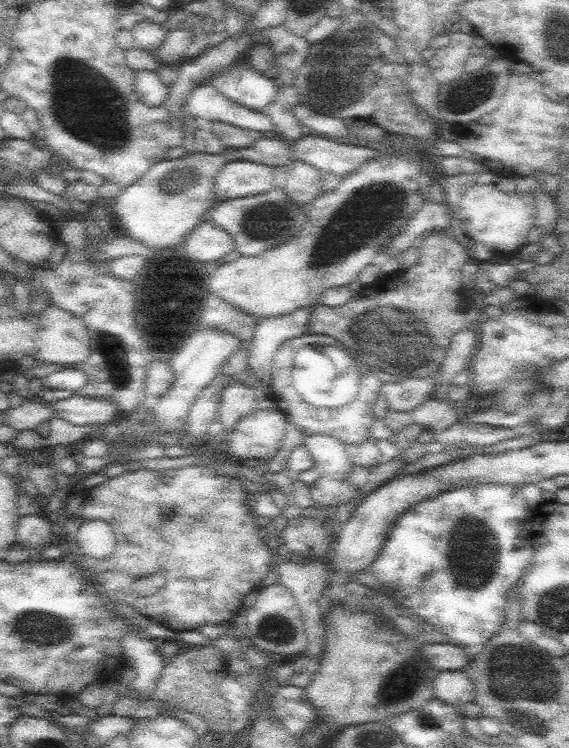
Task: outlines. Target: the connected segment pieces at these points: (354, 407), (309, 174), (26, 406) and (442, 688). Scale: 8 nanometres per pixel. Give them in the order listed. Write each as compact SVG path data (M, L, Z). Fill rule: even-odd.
M308 332L298 338L292 338L284 342L278 349L278 352L276 352L272 364L273 380L270 399L276 402L277 406L284 412L287 423L294 424L300 428L306 437L315 435L332 436L332 438L340 440L344 447L360 445L373 438L372 425L377 421L375 403L383 386L383 383L374 374L371 374L370 368L366 364L358 365L362 375L362 385L356 399L340 409L313 407L299 396L292 385L292 370L296 353L304 348L304 346L311 345L312 343L332 341L333 339L328 335L317 335Z
M300 160L290 161L282 174L286 195L299 205L310 204L323 192L322 171L314 165Z
M24 400L18 408L8 410L8 419L4 425L15 428L19 432L22 430L34 430L56 416L57 411L51 406L45 406L41 402Z
M464 670L440 672L434 681L434 694L438 700L461 708L464 704L475 700L476 689L472 682Z

